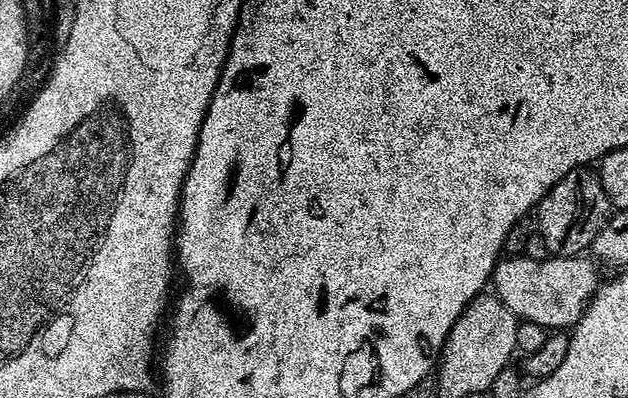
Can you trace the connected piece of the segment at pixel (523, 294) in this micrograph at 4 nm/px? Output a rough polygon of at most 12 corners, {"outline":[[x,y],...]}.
{"outline":[[504,255],[490,289],[520,321],[568,331],[600,288],[584,255]]}

